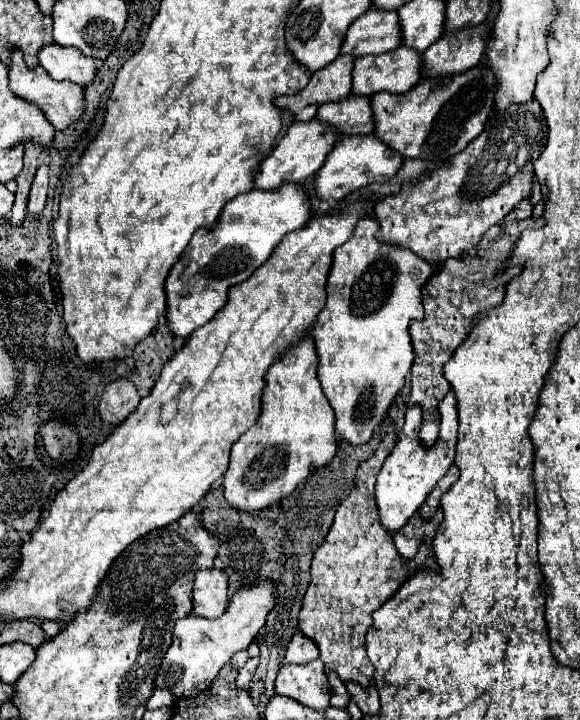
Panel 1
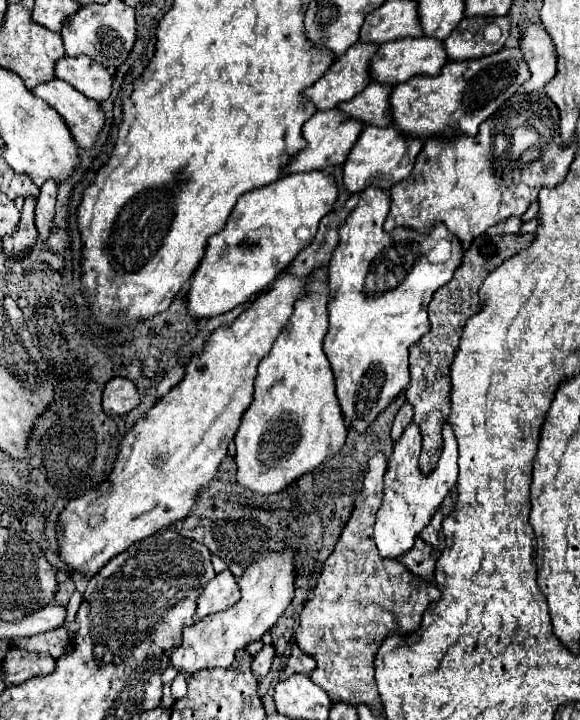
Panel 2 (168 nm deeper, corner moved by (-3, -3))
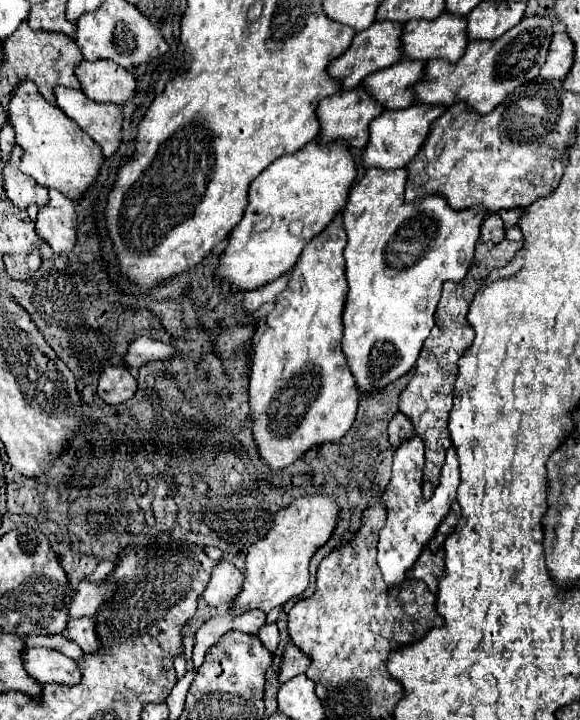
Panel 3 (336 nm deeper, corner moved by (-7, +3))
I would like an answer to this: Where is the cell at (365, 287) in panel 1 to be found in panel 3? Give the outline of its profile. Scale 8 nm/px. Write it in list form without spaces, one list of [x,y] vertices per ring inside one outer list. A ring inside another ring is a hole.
[[[369,168],[363,180],[351,188],[347,206],[343,210],[343,224],[349,238],[345,246],[349,294],[343,314],[343,352],[359,390],[381,390],[413,368],[425,338],[435,326],[433,308],[441,298],[441,286],[445,280],[459,282],[465,278],[473,260],[475,244],[481,234],[481,224],[487,218],[485,206],[451,210],[443,196],[427,196],[421,202],[407,204],[403,200],[405,184],[405,168]]]

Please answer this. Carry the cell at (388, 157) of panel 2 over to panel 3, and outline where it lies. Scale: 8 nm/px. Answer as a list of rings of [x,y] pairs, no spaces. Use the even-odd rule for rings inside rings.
[[[409,106],[407,110],[385,110],[379,114],[371,126],[371,138],[363,152],[363,162],[369,168],[383,168],[383,170],[395,170],[407,166],[407,162],[419,152],[423,140],[427,138],[429,126],[435,118],[439,118],[445,112],[445,106]]]

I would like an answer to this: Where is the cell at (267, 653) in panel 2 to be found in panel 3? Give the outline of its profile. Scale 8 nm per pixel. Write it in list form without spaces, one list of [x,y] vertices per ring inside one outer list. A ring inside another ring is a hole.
[[[265,624],[265,626],[259,630],[259,638],[261,638],[263,646],[265,646],[269,652],[275,652],[275,648],[277,648],[277,644],[279,644],[277,624]]]

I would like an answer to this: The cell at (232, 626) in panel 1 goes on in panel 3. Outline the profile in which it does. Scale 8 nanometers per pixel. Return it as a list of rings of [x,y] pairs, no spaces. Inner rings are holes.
[[[327,494],[303,496],[279,510],[265,538],[255,542],[247,552],[243,590],[233,600],[229,612],[239,616],[247,610],[261,608],[267,614],[271,608],[283,606],[287,600],[303,594],[309,586],[309,560],[331,538],[339,522],[339,512],[339,504]]]

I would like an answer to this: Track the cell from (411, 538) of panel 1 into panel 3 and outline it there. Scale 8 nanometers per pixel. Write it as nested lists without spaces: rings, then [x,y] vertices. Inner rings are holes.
[[[429,548],[423,550],[423,554],[419,556],[419,560],[415,562],[415,566],[409,572],[409,578],[415,580],[423,580],[429,590],[433,594],[437,594],[437,586],[439,586],[439,578],[443,578],[445,574],[445,566],[443,566],[443,556],[441,554],[433,554]]]

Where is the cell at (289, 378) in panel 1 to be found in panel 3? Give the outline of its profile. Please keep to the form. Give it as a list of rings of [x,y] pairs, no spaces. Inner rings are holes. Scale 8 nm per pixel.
[[[341,212],[331,220],[331,224],[317,234],[301,252],[297,264],[291,270],[287,288],[277,296],[275,308],[267,314],[263,332],[253,344],[253,364],[251,364],[251,384],[249,384],[249,404],[255,440],[259,444],[259,454],[265,464],[273,470],[281,470],[293,464],[301,454],[313,446],[327,440],[339,440],[353,424],[359,404],[359,390],[355,378],[343,358],[341,338],[343,338],[343,306],[347,300],[347,280],[345,280],[345,258],[343,250],[347,244],[347,234],[343,230]]]

